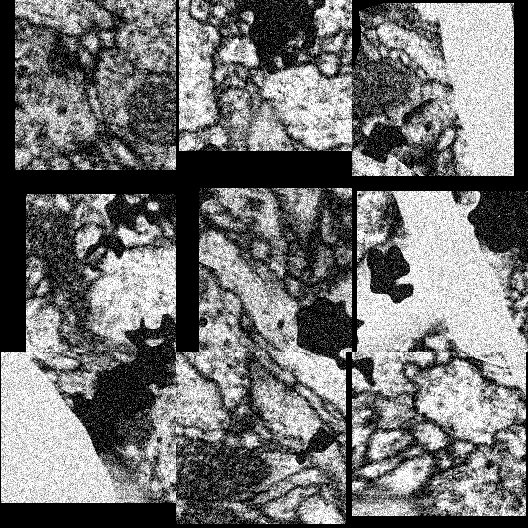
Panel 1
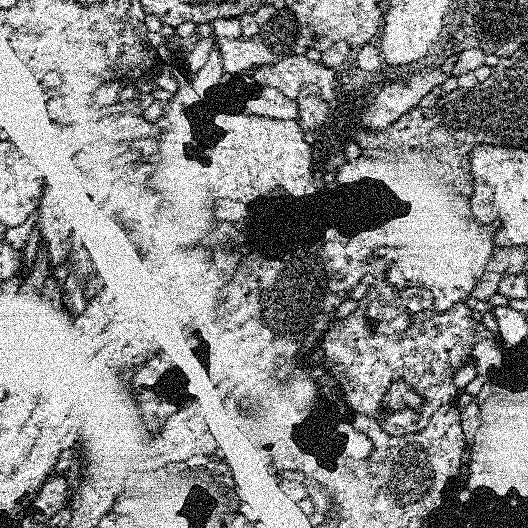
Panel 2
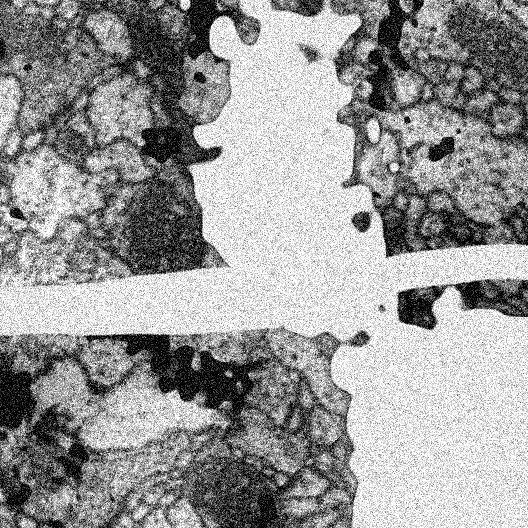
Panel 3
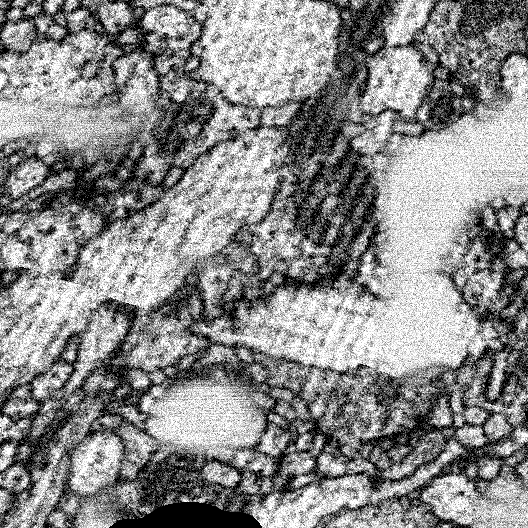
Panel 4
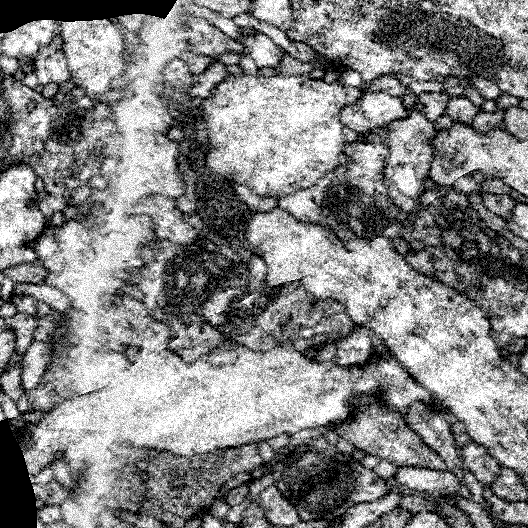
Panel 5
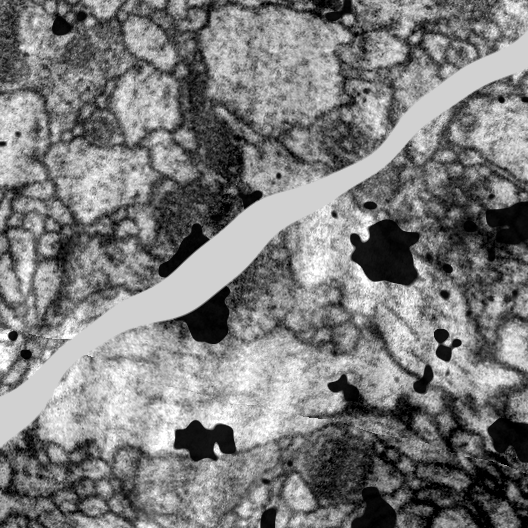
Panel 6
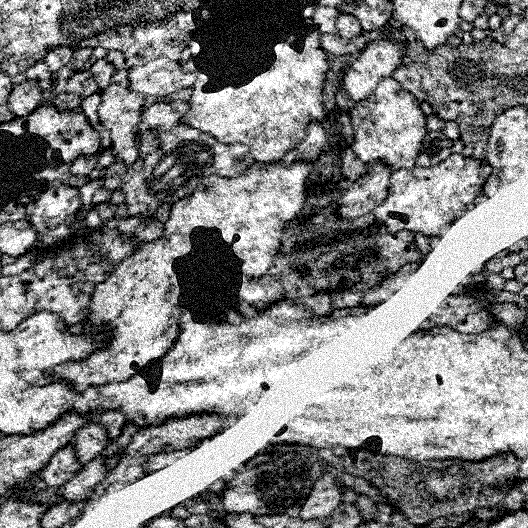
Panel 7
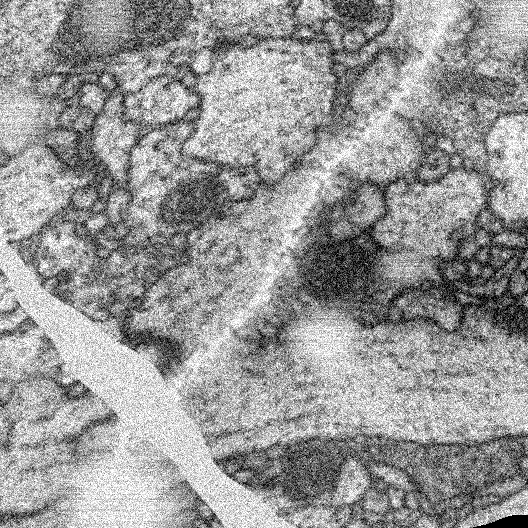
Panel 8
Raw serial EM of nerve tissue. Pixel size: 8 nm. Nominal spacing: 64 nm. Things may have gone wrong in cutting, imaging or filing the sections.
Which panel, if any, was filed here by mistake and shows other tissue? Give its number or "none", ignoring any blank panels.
none

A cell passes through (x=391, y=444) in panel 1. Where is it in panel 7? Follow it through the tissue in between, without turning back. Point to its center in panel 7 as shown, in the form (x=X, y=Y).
(x=522, y=272)

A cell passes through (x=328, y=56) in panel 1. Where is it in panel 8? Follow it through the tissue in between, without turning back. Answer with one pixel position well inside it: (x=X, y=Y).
(x=73, y=117)

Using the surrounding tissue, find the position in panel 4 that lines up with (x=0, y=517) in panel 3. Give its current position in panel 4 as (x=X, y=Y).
(x=433, y=439)

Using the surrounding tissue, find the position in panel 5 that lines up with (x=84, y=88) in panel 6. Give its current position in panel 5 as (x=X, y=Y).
(x=74, y=171)

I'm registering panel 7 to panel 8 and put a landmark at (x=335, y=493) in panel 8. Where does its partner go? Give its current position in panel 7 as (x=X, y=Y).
(x=305, y=503)

